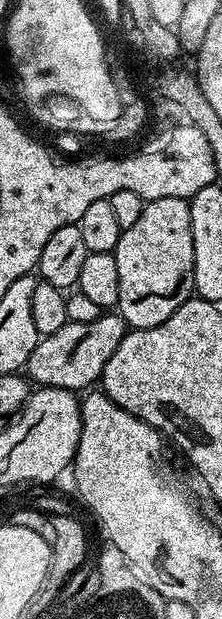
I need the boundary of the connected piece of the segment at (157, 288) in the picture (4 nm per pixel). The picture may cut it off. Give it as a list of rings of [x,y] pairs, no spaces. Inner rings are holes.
[[[179,197],[148,200],[139,221],[122,231],[117,246],[113,256],[121,266],[121,284],[116,310],[130,328],[154,327],[167,321],[194,294],[195,249],[189,200]]]

